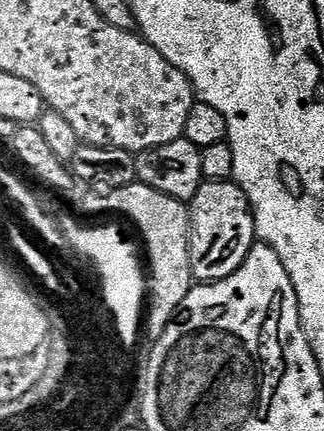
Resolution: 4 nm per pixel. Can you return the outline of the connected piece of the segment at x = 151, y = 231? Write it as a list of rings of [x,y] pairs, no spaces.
[[[135,181],[125,188],[91,189],[83,194],[83,210],[87,214],[124,214],[139,229],[143,237],[143,246],[147,249],[145,262],[149,267],[149,305],[145,310],[145,330],[151,333],[152,339],[159,338],[168,324],[179,313],[185,296],[189,296],[193,279],[191,277],[191,211],[188,203],[177,200],[173,196],[165,196],[165,192],[157,192],[157,188],[149,188],[144,182]]]

